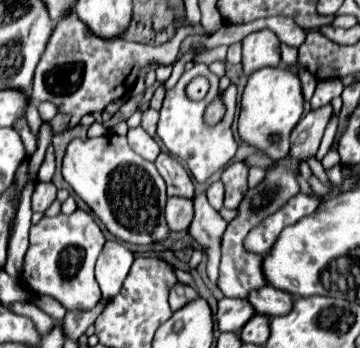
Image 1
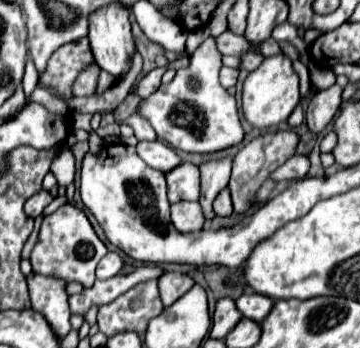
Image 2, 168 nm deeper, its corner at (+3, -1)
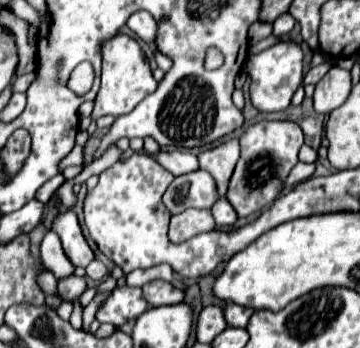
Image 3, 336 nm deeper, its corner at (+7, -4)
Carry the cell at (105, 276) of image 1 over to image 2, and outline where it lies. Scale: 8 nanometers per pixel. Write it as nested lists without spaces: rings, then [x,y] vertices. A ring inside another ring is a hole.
[[[107,253],[99,265],[97,265],[97,277],[99,279],[109,279],[109,277],[115,277],[119,273],[119,269],[123,267],[123,261],[117,253]]]

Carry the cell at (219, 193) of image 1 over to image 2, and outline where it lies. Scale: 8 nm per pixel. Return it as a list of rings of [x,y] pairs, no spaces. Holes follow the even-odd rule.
[[[221,191],[221,195],[217,195],[217,199],[213,201],[213,213],[217,217],[229,217],[233,213],[233,205],[231,205],[231,195],[229,191]]]

